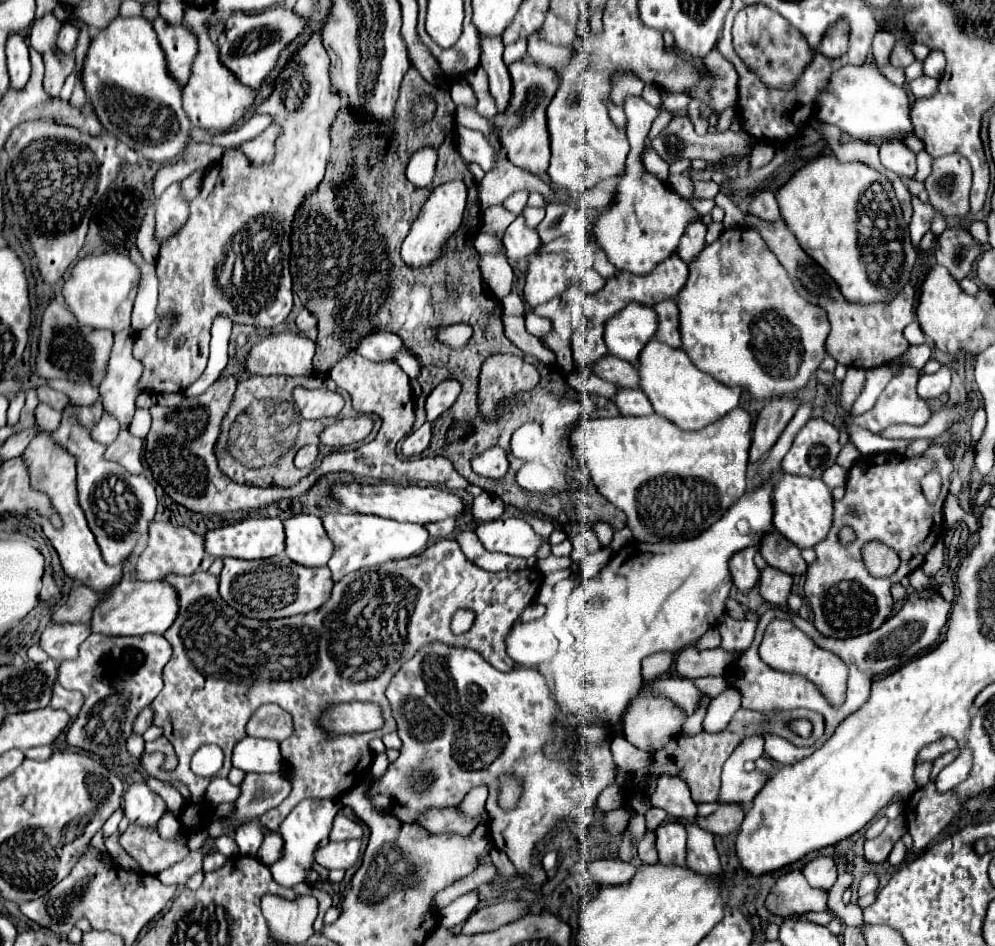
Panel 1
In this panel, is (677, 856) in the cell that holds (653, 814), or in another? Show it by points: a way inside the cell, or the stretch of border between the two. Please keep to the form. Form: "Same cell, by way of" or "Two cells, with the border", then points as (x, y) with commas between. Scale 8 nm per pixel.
Two cells, with the border (655, 832), (659, 825), (662, 825), (664, 822), (667, 821), (667, 819), (669, 819)

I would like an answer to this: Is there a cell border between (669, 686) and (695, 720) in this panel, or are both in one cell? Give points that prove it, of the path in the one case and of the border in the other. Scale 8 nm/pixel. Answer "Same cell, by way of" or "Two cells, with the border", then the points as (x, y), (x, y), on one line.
Two cells, with the border (688, 716), (691, 716), (696, 711), (696, 708), (700, 703), (700, 698), (703, 694)

